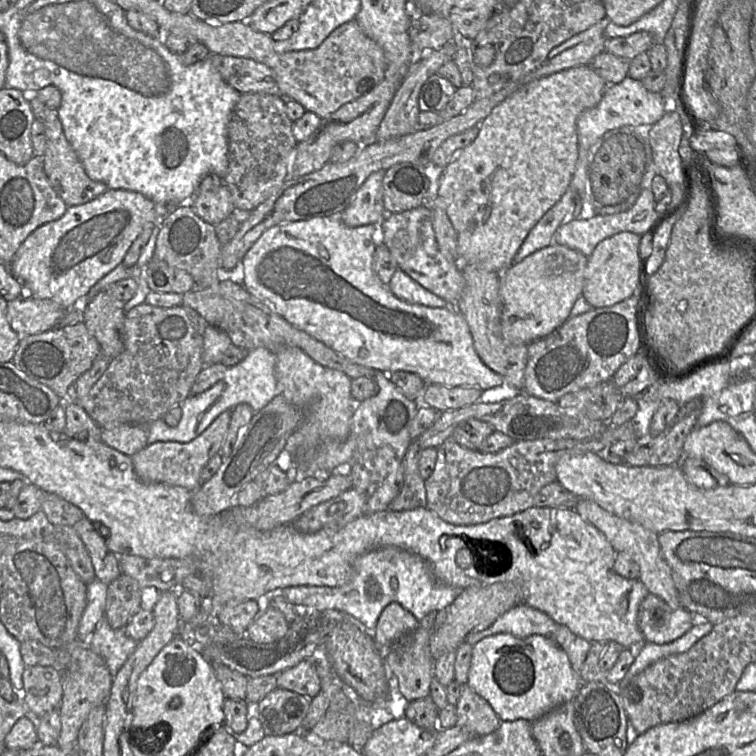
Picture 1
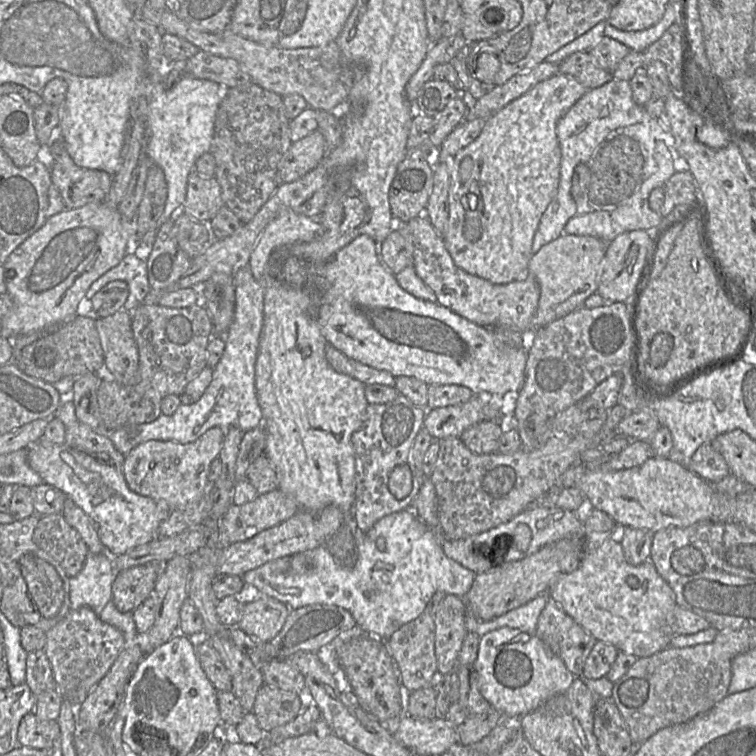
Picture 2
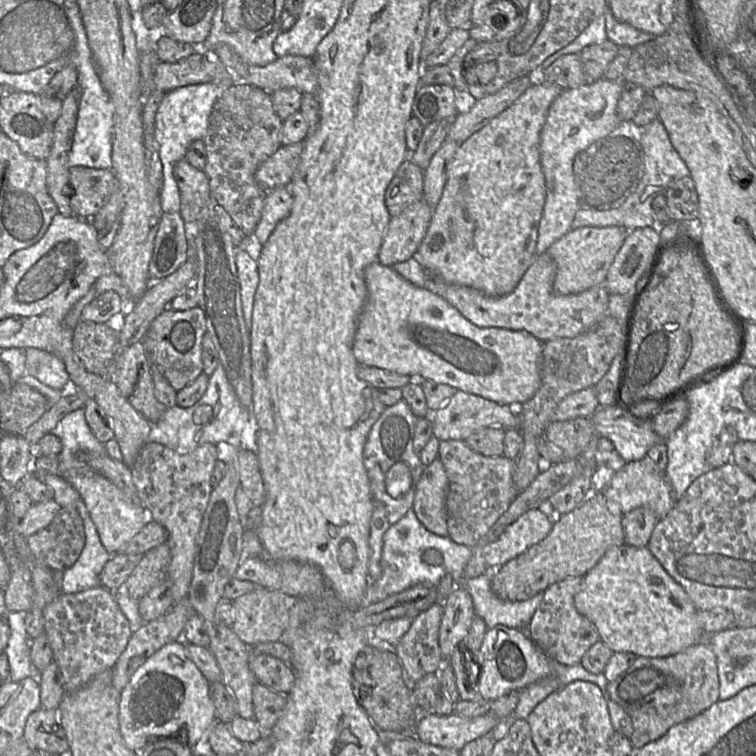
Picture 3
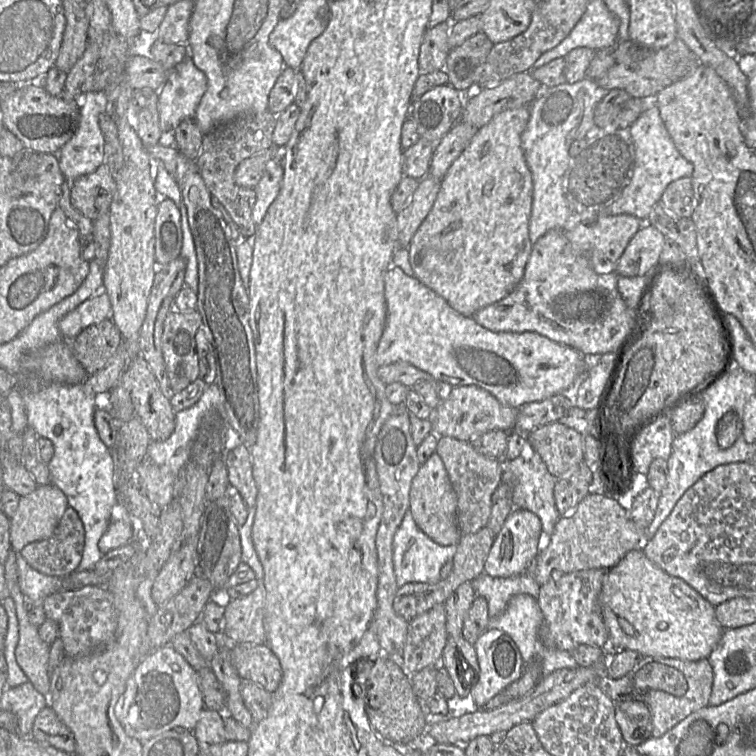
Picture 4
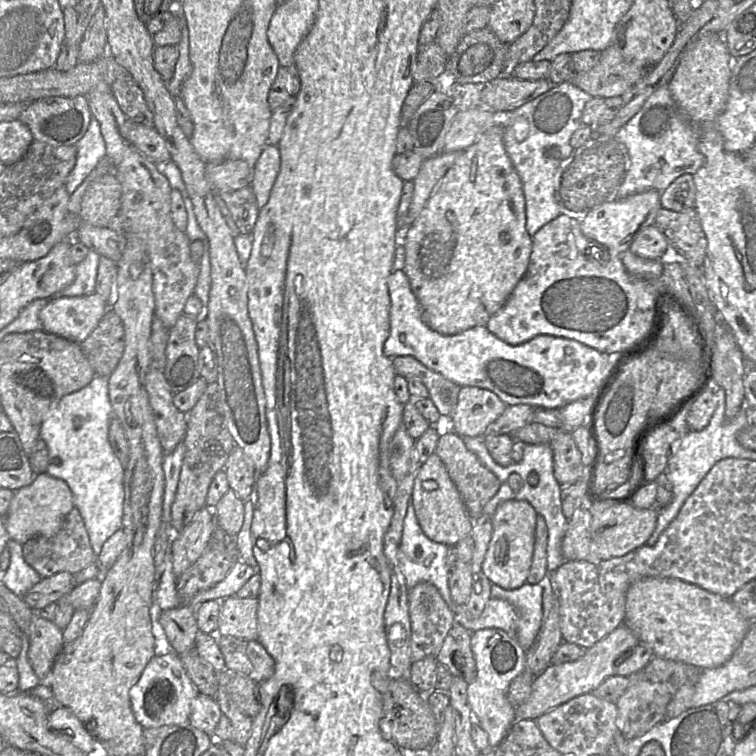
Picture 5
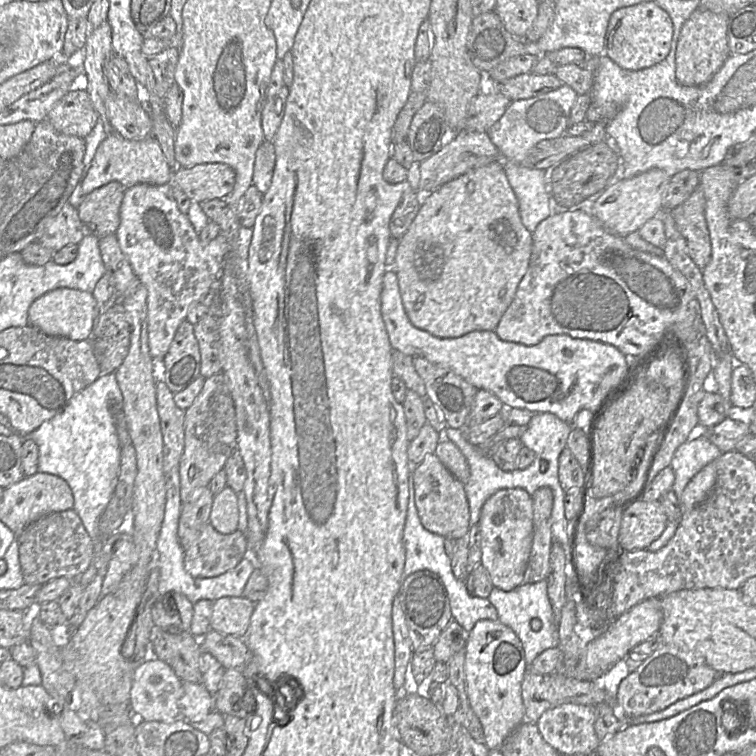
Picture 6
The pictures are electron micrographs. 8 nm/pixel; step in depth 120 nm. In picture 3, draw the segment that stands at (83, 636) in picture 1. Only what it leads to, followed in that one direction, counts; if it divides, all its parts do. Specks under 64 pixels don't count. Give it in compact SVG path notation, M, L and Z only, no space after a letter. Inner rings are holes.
M81 498L76 502L76 508L83 519L85 530L85 545L77 561L66 571L53 571L54 580L64 594L72 594L97 586L100 583L100 573L110 559L110 553L102 545L97 528Z

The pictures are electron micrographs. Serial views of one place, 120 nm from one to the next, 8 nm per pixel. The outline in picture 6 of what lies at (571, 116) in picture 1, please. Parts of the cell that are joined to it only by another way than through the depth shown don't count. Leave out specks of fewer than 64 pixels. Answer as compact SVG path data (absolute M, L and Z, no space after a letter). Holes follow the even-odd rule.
M495 160L443 184L431 193L423 195L417 215L400 238L393 270L398 276L405 311L413 325L439 338L457 338L476 330L495 331L501 317L513 301L520 281L528 270L531 254L532 233L522 223L519 203L508 182L503 161Z

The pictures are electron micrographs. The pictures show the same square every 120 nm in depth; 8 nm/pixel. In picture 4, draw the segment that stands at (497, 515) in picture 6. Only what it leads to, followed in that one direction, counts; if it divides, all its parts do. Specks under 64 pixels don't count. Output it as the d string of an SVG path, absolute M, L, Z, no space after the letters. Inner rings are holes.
M514 508L497 533L484 563L484 573L498 578L523 574L542 549L544 534L540 518L533 512Z

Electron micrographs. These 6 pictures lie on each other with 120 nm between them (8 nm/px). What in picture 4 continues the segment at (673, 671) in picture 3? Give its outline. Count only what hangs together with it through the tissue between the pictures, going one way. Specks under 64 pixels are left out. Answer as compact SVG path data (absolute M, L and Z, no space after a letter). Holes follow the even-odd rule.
M645 656L623 677L614 679L605 674L598 680L598 685L613 702L626 700L644 702L651 712L651 736L659 738L693 712L709 706L713 680L713 669L708 658L687 661Z

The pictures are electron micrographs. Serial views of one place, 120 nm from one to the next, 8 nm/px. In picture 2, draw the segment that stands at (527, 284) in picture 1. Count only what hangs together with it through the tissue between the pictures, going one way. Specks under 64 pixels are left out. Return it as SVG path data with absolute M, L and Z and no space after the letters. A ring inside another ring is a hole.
M562 235L544 245L532 255L528 274L539 285L540 298L532 318L532 329L545 327L583 306L585 300L597 293L600 280L600 264L607 244L592 236Z

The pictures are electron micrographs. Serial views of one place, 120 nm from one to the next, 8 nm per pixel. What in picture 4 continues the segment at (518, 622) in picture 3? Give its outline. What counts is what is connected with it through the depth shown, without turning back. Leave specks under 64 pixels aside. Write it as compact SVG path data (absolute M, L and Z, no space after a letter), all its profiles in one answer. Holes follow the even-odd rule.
M482 573L479 577L472 581L472 585L476 594L486 599L488 603L489 618L501 615L509 602L509 600L517 594L529 594L534 598L538 598L540 585L534 580L529 573L523 573L516 576L498 578Z

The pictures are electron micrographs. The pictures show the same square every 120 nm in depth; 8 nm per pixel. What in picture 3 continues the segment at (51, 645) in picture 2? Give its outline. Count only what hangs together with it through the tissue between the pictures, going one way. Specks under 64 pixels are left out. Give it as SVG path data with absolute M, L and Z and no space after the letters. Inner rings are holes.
M97 586L72 594L60 593L43 609L44 630L62 675L65 693L85 686L95 675L112 669L132 632L114 592Z

